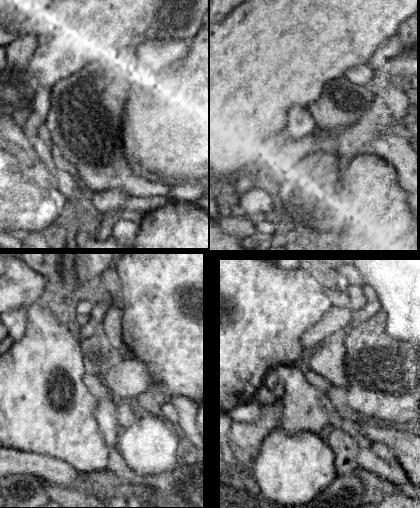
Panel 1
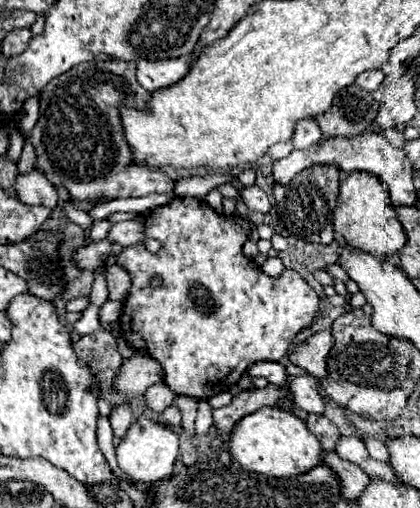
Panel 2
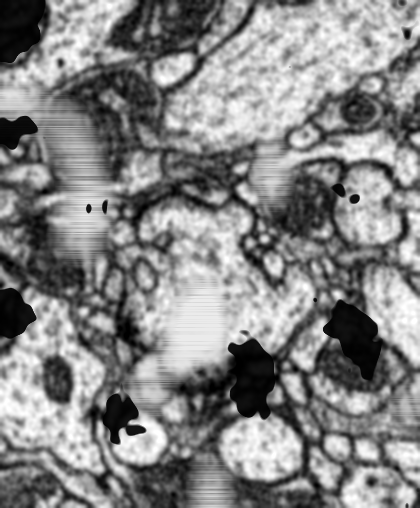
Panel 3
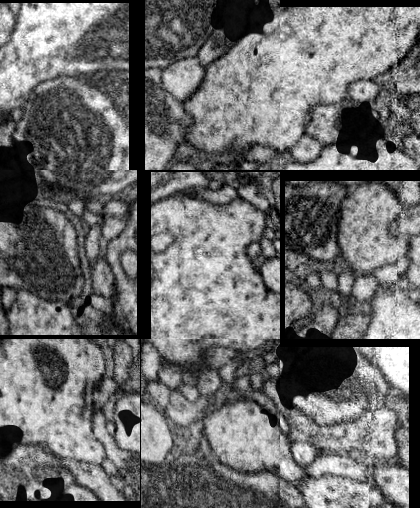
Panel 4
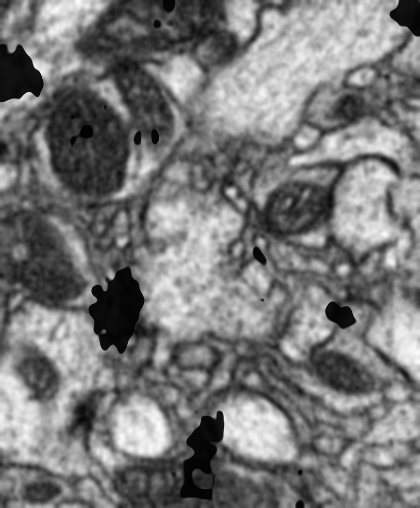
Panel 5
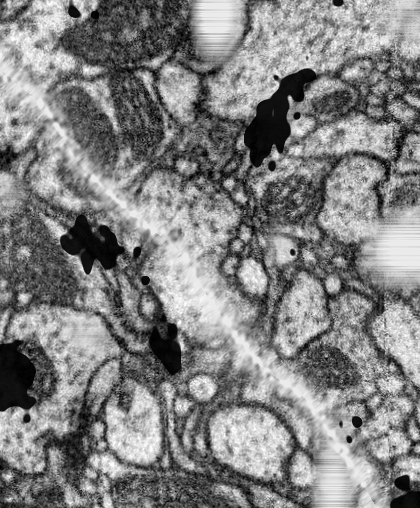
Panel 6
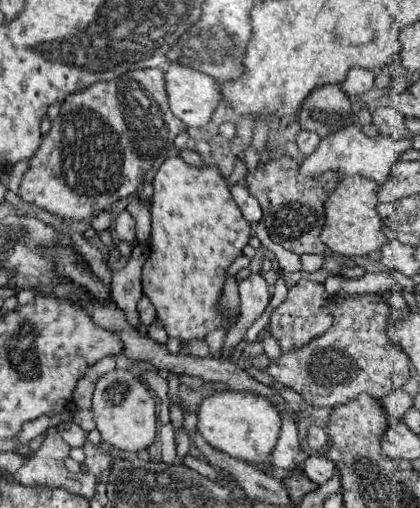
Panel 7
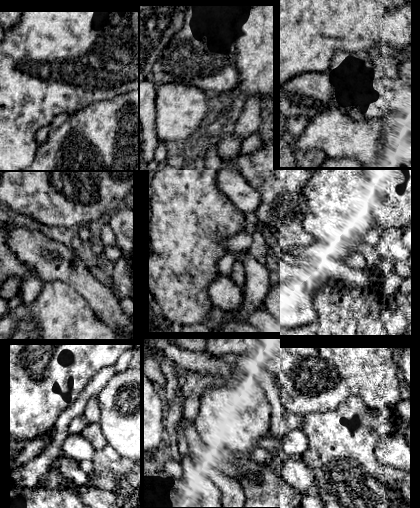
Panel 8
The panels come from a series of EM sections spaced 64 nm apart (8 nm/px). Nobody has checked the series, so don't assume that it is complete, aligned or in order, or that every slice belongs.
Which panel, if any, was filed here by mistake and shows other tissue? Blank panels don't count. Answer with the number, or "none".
none

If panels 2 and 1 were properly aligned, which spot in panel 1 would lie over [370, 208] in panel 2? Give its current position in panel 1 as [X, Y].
[375, 191]

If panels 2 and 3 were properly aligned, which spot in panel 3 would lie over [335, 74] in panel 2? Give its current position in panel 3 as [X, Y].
[339, 80]

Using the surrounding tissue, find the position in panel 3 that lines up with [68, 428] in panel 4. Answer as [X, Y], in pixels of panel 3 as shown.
[69, 438]

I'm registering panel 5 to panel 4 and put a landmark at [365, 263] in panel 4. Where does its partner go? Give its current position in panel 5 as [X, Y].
[363, 246]

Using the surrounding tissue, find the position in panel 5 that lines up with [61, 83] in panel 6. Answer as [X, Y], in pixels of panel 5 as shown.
[65, 89]

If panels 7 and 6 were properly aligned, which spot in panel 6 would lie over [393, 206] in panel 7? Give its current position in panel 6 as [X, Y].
[391, 183]

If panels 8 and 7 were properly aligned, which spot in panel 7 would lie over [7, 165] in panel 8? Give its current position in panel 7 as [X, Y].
[15, 156]

